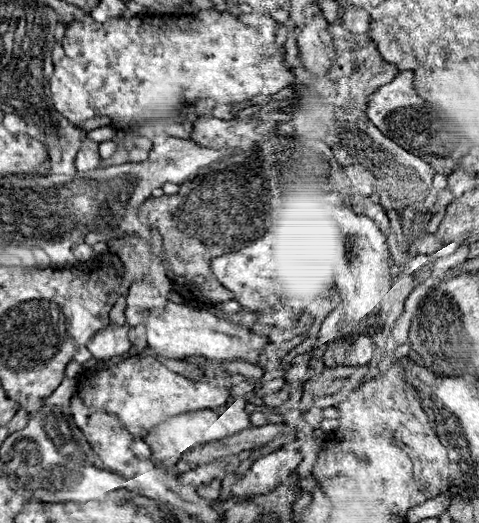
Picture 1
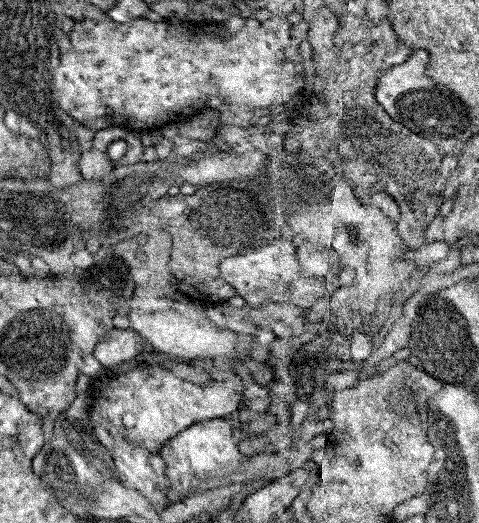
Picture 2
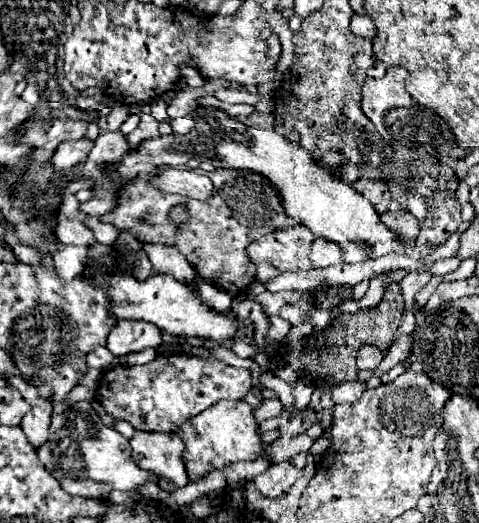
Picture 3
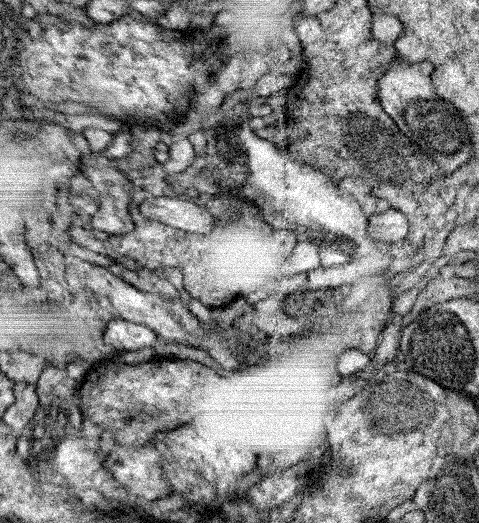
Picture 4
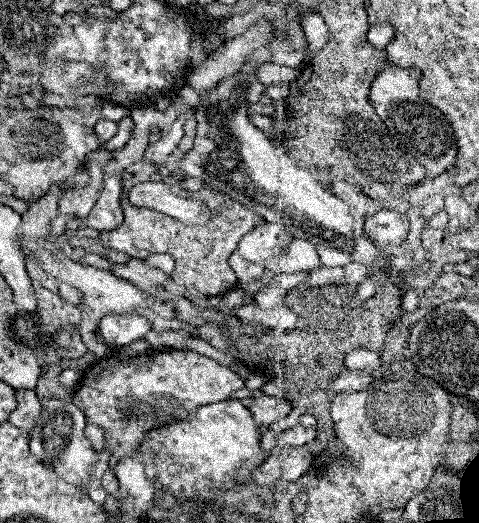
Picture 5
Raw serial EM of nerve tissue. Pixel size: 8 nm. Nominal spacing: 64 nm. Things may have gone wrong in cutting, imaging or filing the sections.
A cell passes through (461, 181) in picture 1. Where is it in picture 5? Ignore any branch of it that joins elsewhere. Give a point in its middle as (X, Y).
(462, 215)

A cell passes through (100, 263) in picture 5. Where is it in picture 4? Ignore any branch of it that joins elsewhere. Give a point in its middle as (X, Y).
(47, 234)

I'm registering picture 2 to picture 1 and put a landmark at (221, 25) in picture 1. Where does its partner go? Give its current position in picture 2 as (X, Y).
(246, 32)

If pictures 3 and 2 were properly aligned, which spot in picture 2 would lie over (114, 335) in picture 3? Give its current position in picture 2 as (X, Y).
(101, 342)

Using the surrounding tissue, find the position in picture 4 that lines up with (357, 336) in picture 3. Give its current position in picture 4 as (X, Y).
(337, 341)

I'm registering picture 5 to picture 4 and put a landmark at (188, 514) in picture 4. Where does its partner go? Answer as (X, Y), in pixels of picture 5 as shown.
(180, 511)

